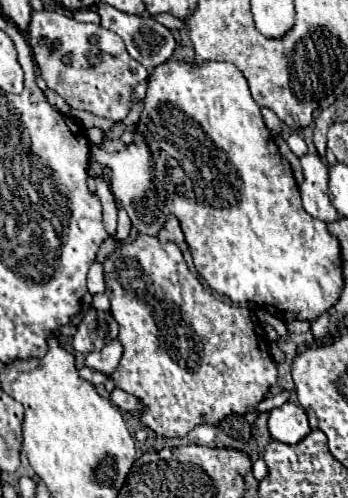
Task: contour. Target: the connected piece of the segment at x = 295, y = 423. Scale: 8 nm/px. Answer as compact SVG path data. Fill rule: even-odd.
M288 401L282 407L276 407L270 411L268 429L270 429L270 435L280 443L298 443L308 435L310 425L304 409Z

